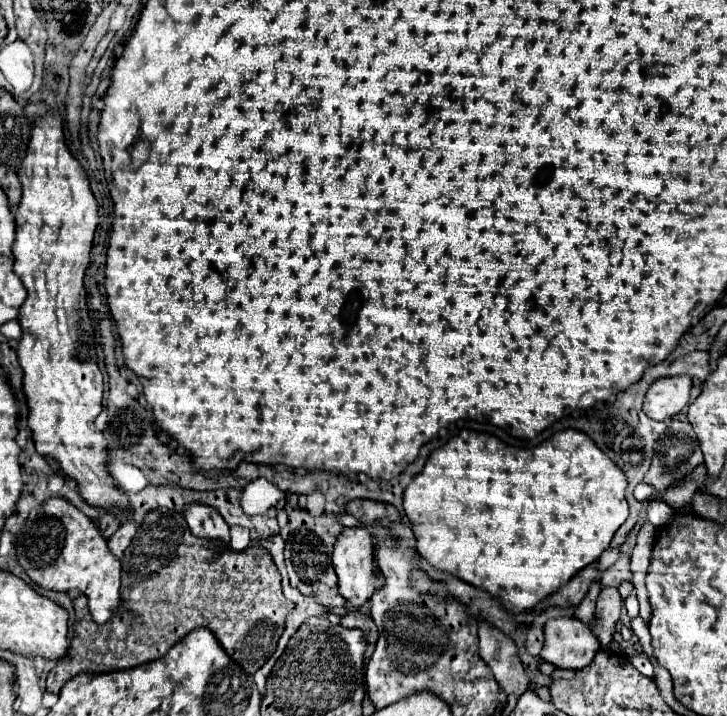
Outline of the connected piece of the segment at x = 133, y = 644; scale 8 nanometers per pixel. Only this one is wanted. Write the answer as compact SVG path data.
M152 510L150 514L146 514L122 558L122 608L118 608L118 614L100 628L90 628L90 624L86 624L86 596L80 594L74 600L76 634L72 638L68 654L50 670L46 688L48 692L60 692L62 670L66 670L72 678L80 672L112 672L158 660L178 640L200 626L212 630L222 648L232 656L232 660L246 668L248 674L254 674L274 654L284 630L286 616L292 608L294 604L288 602L282 594L280 572L266 550L256 556L252 556L252 548L246 548L242 552L224 548L222 552L218 552L214 540L194 538L190 534L180 512L162 514L158 510Z

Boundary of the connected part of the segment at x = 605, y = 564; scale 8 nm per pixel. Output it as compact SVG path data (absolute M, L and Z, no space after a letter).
M608 548L608 550L604 550L600 560L598 560L600 562L600 570L606 570L606 568L614 566L618 562L618 558L620 558L620 548Z

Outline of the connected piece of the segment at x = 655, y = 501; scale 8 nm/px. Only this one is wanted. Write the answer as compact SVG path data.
M652 498L650 506L648 506L648 518L646 520L654 526L662 526L670 518L672 518L672 508L666 502L662 502L660 498Z

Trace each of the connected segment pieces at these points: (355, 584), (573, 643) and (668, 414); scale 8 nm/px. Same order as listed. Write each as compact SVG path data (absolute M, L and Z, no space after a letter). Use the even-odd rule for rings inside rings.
M358 526L358 528L344 528L344 532L338 536L334 544L334 554L332 554L332 564L338 574L338 588L340 594L352 602L354 606L362 606L364 602L370 600L372 592L382 586L382 578L376 574L376 564L374 564L374 544L368 528Z
M574 616L550 620L544 628L544 638L540 658L558 668L580 670L590 664L600 650L600 640L594 636L590 626Z
M668 376L656 380L644 398L644 412L652 420L666 422L680 414L688 402L690 402L690 388L692 378L690 376Z

